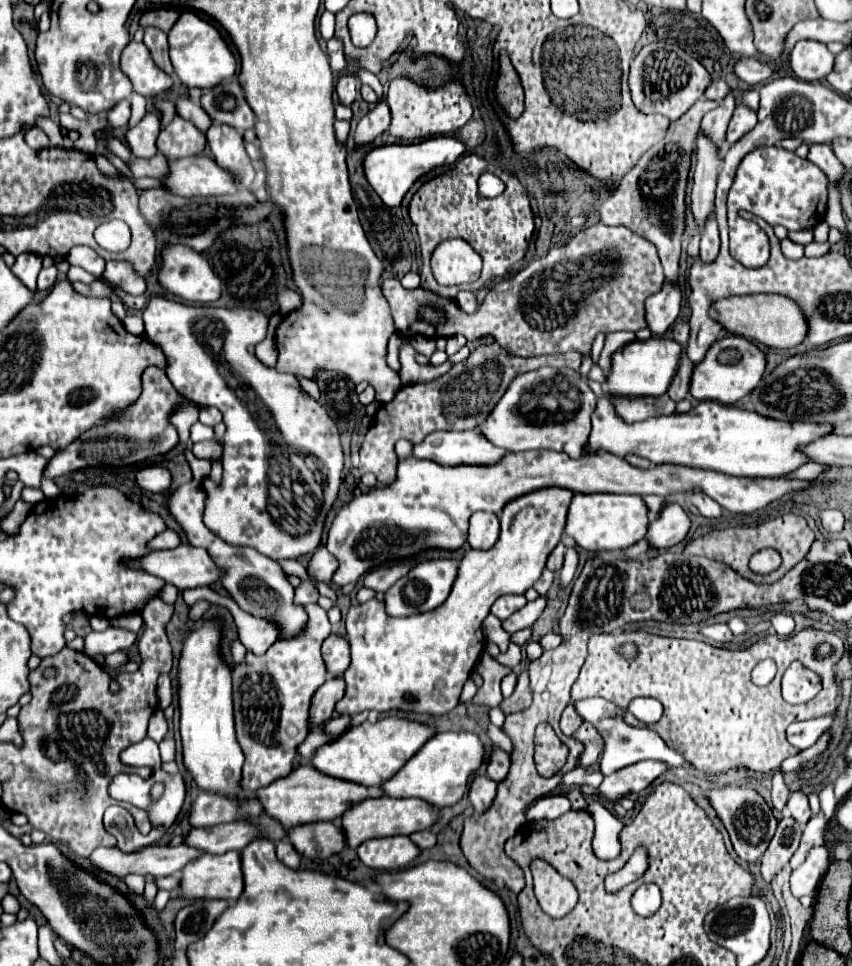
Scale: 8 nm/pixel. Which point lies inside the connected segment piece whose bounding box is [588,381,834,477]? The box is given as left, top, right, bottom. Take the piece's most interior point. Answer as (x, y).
(723, 438)

